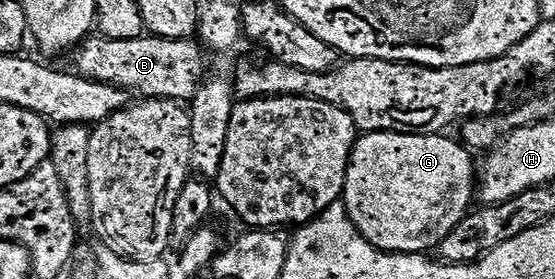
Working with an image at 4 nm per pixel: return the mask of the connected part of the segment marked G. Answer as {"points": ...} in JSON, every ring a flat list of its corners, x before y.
{"points":[[371,132,353,145,343,203,349,221,372,248,390,254,432,253,459,226,461,219,469,215,475,204,474,153,454,137,453,140,449,134,411,136,407,132]]}

